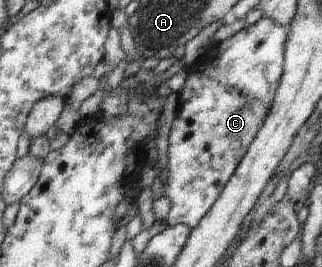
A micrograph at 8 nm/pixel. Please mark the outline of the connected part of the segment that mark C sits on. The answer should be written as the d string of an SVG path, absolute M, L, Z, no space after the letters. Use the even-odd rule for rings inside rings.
M261 18L226 41L209 45L205 54L189 67L186 83L178 97L178 113L168 137L168 177L161 188L162 197L168 198L171 203L165 219L167 226L184 224L194 228L220 197L272 108L280 79L284 74L286 39L287 30L284 27L270 19Z

